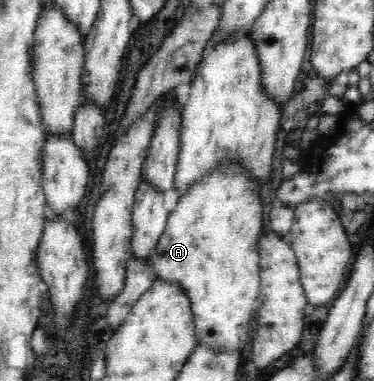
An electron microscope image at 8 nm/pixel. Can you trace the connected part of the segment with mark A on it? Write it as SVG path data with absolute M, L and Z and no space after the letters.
M230 163L221 167L218 172L212 172L204 180L194 183L177 202L175 209L169 212L164 232L158 238L148 262L156 279L178 285L188 297L196 344L220 353L236 351L241 354L242 348L248 344L250 320L260 292L257 242L263 231L262 204L256 183L242 165Z

